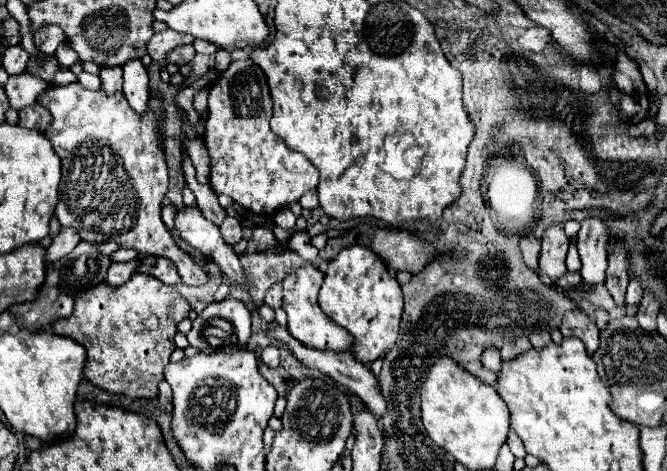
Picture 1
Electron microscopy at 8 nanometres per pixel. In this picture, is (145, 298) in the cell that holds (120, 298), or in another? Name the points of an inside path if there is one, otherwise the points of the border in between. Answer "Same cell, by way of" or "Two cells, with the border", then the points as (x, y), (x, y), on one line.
Same cell, by way of (121, 299)

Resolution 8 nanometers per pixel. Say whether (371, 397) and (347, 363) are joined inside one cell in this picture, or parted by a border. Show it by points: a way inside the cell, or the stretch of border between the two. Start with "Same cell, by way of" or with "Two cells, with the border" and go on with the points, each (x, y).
Same cell, by way of (365, 377)

